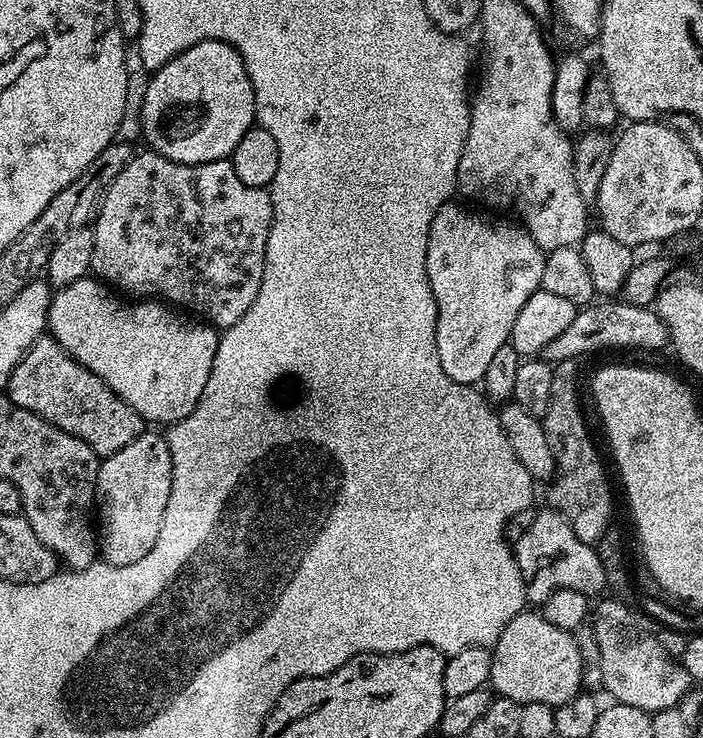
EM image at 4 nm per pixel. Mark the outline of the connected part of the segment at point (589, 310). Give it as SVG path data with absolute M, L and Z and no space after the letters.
M608 298L599 304L593 302L581 307L574 322L566 326L563 334L558 334L554 342L549 342L542 353L543 359L555 366L567 360L579 361L580 356L591 352L604 352L607 348L665 348L670 341L666 326L660 321L660 315L651 307L634 306L620 298Z

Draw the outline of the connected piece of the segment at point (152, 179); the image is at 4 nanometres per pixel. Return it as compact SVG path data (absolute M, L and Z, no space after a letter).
M151 150L143 151L133 155L122 174L104 191L104 201L92 228L92 272L121 293L133 292L136 298L159 298L203 318L217 330L234 326L250 310L262 286L266 238L272 225L271 191L246 186L234 174L231 159L179 164Z

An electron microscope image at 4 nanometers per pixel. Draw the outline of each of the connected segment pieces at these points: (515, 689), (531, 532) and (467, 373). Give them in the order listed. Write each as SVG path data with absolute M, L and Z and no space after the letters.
M539 611L519 612L491 647L490 684L495 695L520 704L546 702L553 706L579 696L580 683L584 680L584 656L576 645L576 638L571 632L550 626Z
M544 506L525 526L524 533L514 540L514 551L524 583L524 599L529 605L544 605L550 594L558 590L578 590L589 598L599 597L605 591L608 579L602 570L599 551L582 542L582 538L574 534L574 526L551 506Z
M456 203L443 204L438 214L434 214L434 222L430 222L430 238L426 242L426 274L438 306L436 341L442 370L446 370L454 382L476 386L483 381L495 352L509 343L518 310L526 306L526 298L530 298L530 294L540 289L546 253L536 245L527 228L519 223L491 220Z

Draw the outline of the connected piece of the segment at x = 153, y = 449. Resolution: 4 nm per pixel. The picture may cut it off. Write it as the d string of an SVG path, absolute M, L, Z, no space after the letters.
M145 430L130 446L103 457L96 479L98 501L98 552L103 563L130 566L154 550L162 514L170 502L172 459L167 439L156 430Z

